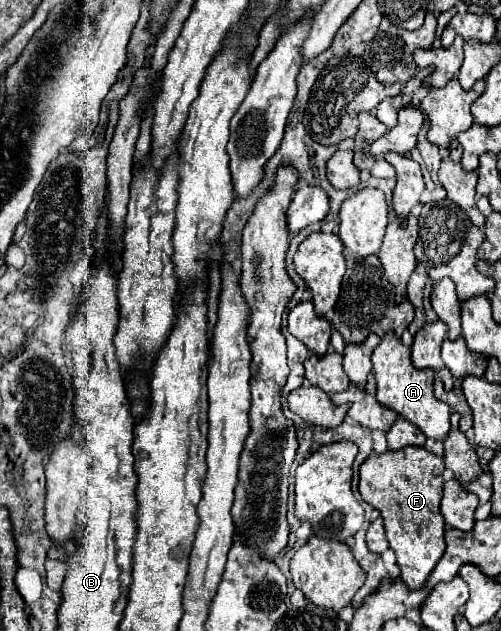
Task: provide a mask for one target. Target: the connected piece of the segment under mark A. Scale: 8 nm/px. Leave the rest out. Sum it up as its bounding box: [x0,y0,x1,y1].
[372,332,450,440]

